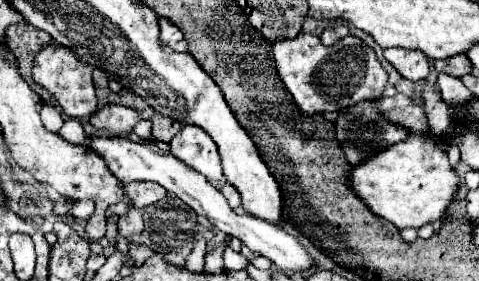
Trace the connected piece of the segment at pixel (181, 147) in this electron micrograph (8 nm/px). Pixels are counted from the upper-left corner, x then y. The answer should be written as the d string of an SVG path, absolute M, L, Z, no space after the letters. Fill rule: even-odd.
M194 124L184 126L176 134L176 138L172 138L170 152L180 162L200 172L202 176L206 176L212 184L220 186L226 182L222 174L222 166L220 166L218 148L200 126L194 126Z

